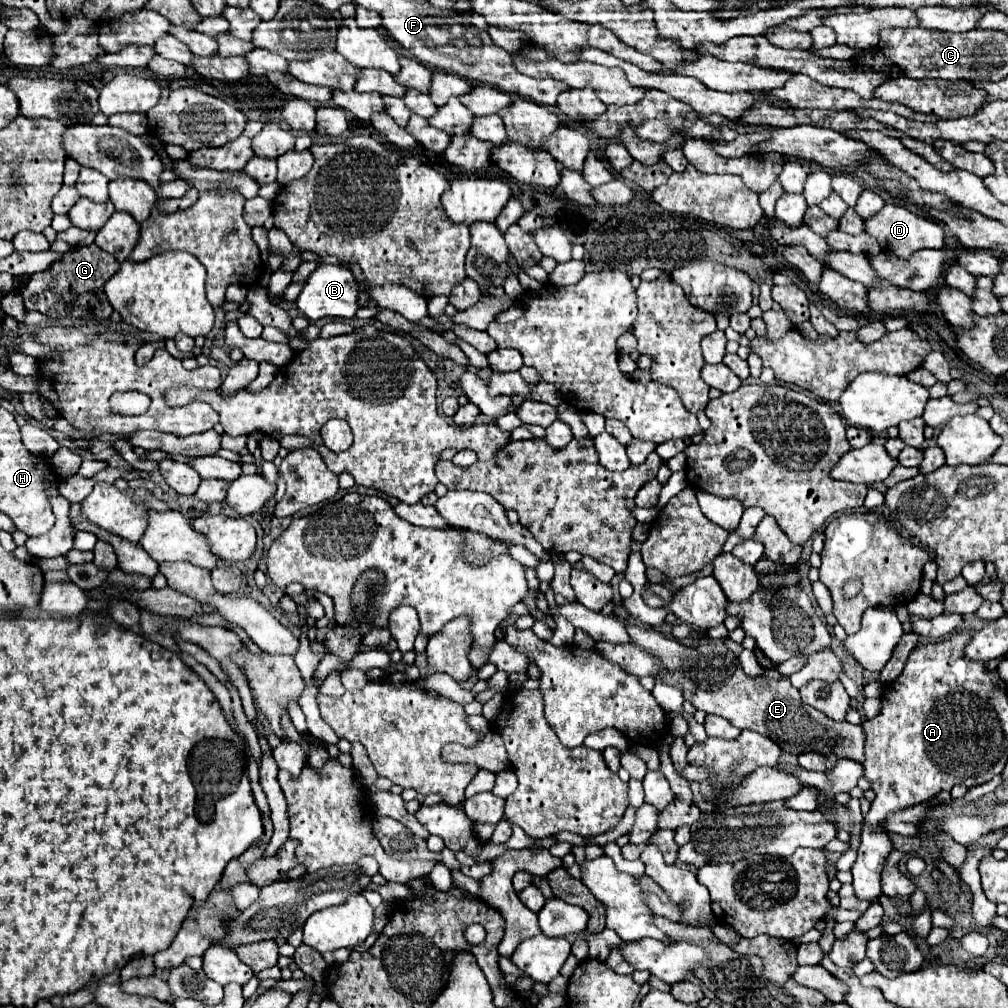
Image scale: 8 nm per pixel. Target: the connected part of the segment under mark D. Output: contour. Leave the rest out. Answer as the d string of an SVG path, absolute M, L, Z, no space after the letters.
M885 204L875 216L865 220L865 232L871 234L883 250L893 252L897 256L911 256L913 252L923 248L943 248L943 228L925 216L913 214L905 206Z

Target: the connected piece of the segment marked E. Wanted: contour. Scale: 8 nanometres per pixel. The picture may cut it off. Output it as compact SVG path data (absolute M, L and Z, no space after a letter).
M625 622L629 642L653 652L661 664L667 668L659 672L655 680L663 684L679 684L683 690L683 698L689 700L695 710L703 710L707 714L717 714L727 718L739 730L759 732L781 746L781 750L791 754L801 752L835 752L837 758L851 758L863 762L863 728L849 722L829 720L823 712L803 704L799 690L791 686L789 680L771 680L771 678L751 678L741 670L737 656L725 646L723 640L707 642L697 648L689 648L675 638L667 638L659 630L651 626L637 626Z

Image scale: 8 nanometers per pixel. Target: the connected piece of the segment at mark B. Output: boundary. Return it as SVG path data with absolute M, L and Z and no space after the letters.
M319 264L319 268L309 276L307 286L299 294L297 308L313 322L319 320L319 318L325 318L325 316L353 318L355 312L359 310L359 288L357 288L357 282L355 282L353 274L343 266Z

